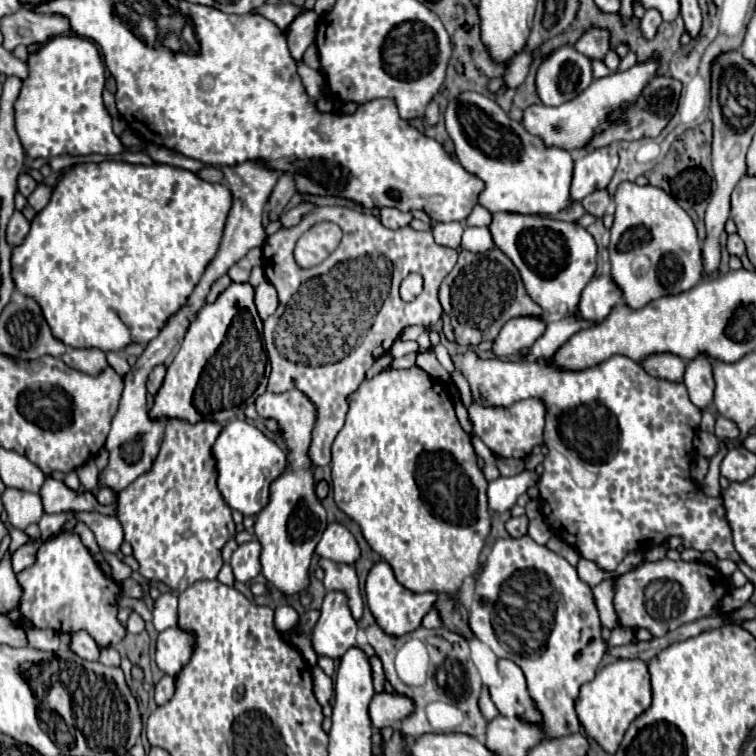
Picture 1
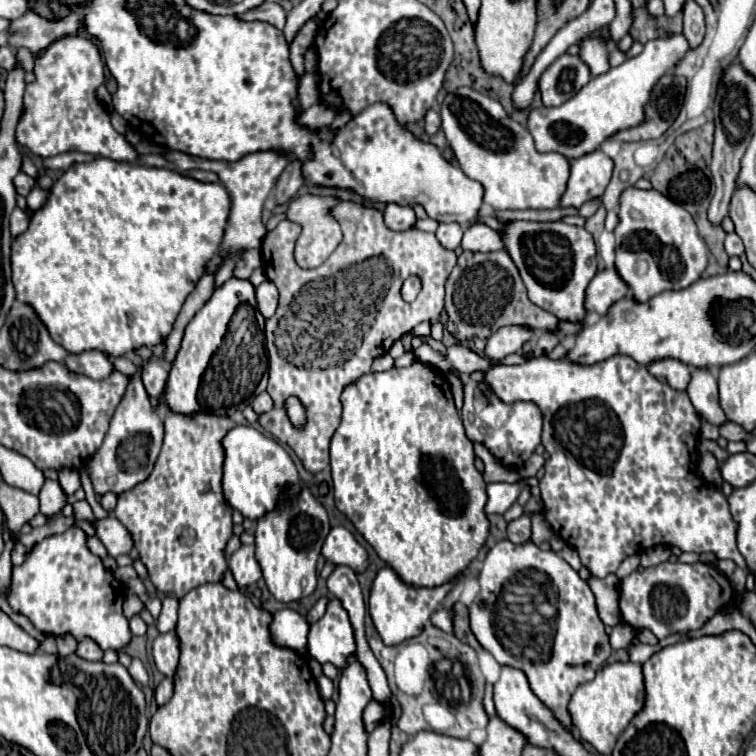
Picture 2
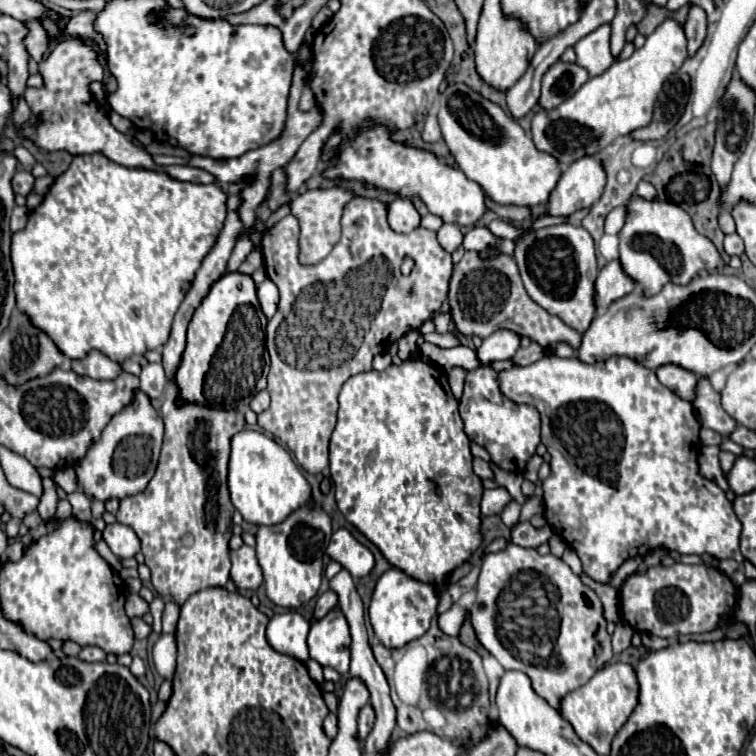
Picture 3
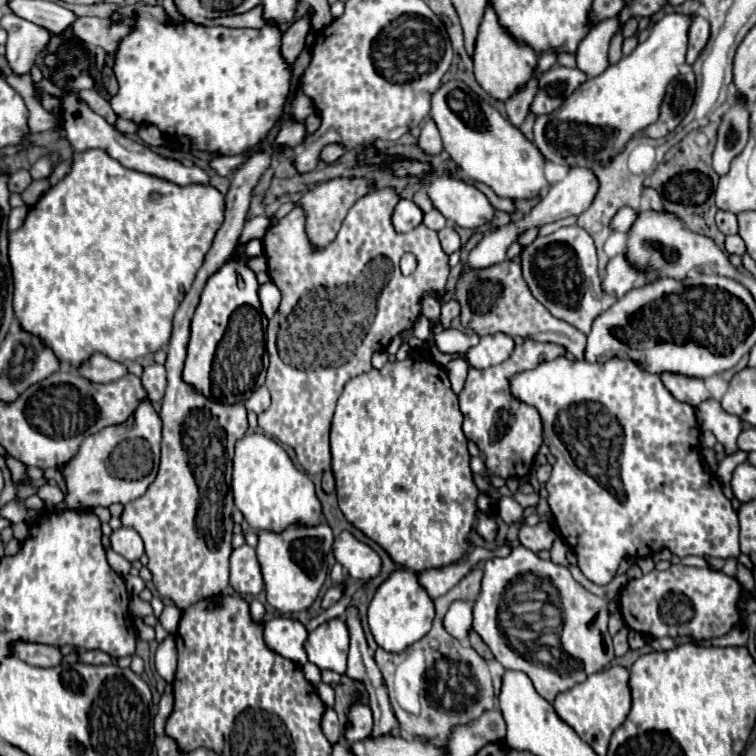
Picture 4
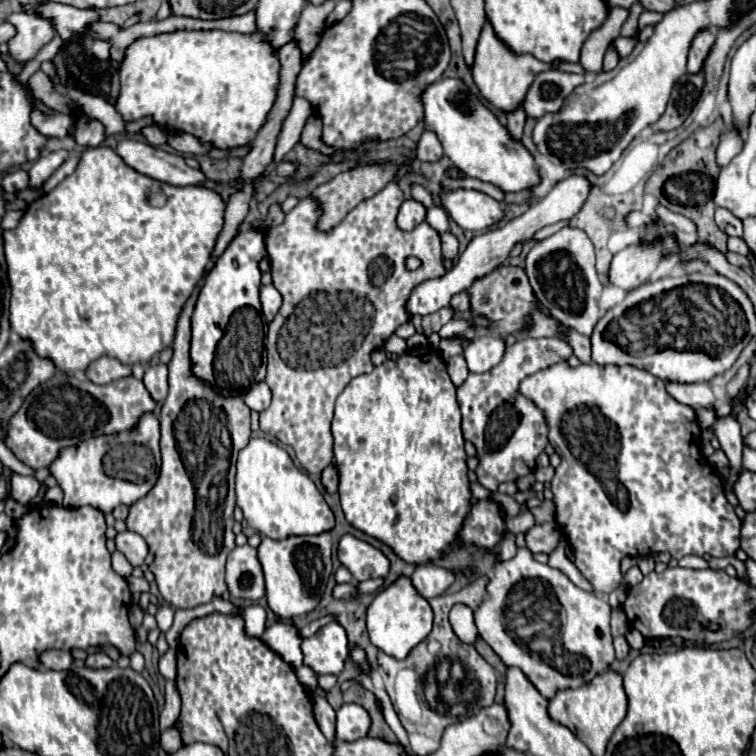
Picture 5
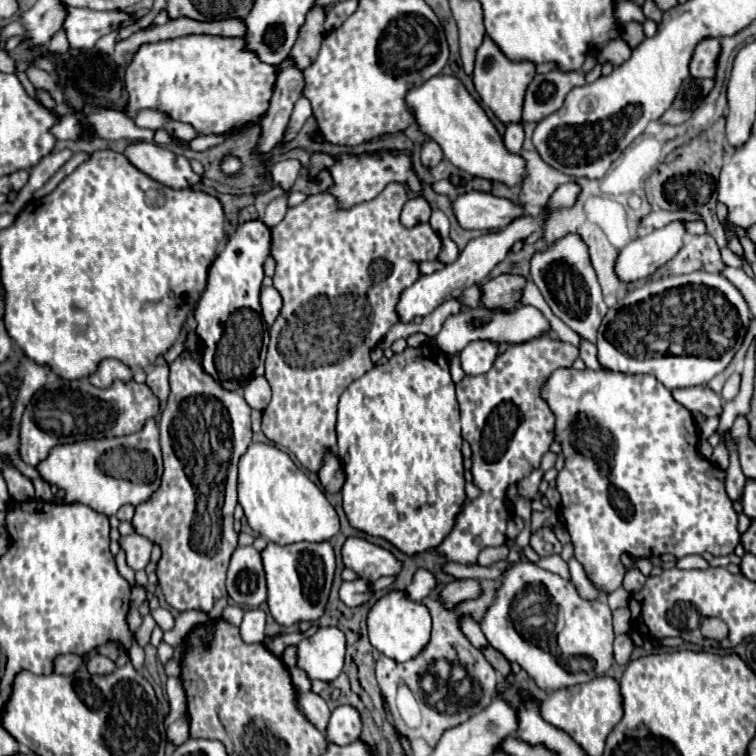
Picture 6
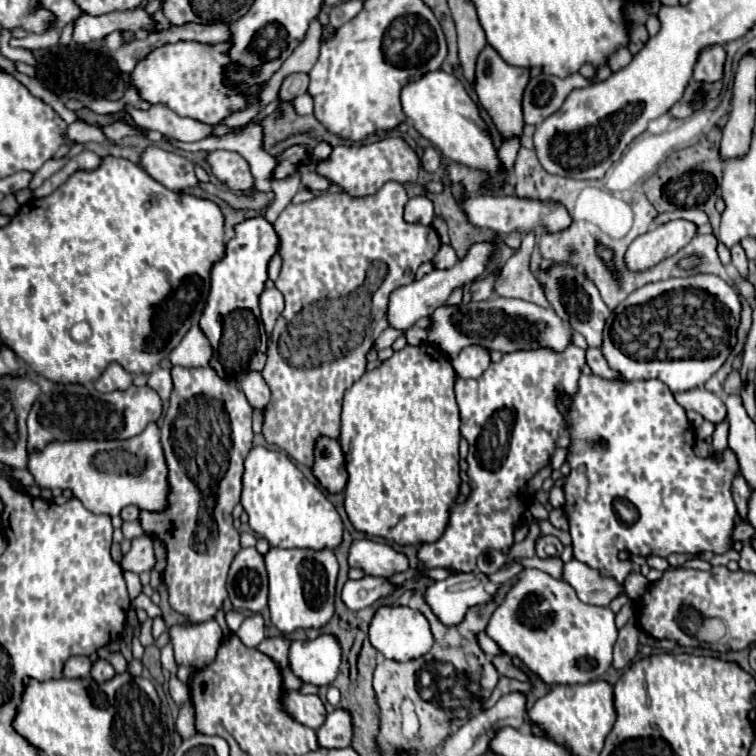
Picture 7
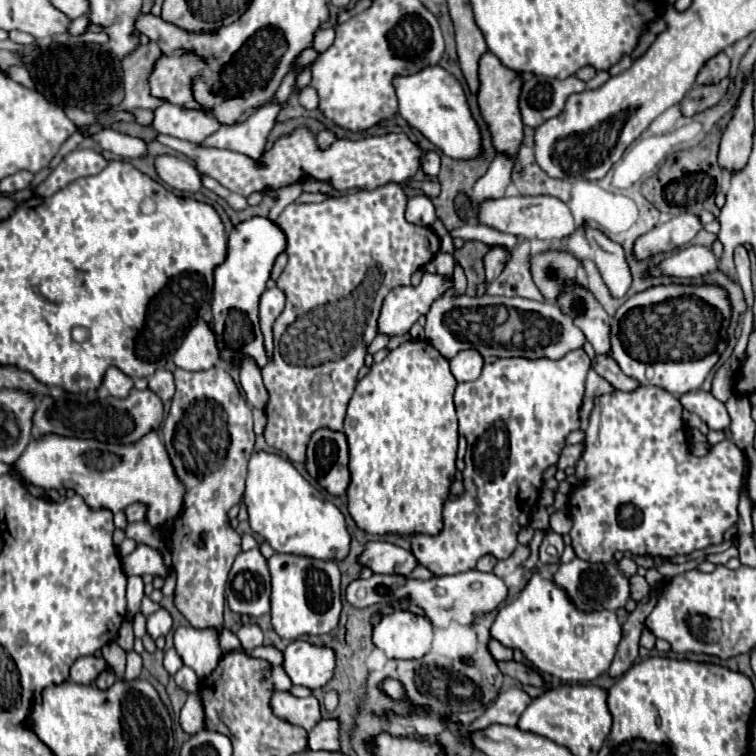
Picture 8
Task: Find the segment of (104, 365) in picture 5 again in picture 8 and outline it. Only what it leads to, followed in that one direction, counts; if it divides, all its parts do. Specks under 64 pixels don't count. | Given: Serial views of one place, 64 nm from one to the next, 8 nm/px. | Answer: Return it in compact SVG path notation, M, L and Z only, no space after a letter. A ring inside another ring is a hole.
M108 368L108 372L104 374L104 380L98 388L98 396L100 398L104 398L104 396L124 398L124 396L128 396L132 386L134 384L132 384L130 376L124 376L124 372L120 372L118 368Z

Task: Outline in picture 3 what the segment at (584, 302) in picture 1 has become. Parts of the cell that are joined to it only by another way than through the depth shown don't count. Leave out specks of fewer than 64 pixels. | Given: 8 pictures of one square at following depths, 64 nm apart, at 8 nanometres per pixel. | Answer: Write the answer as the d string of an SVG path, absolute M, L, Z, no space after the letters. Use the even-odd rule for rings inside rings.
M612 260L608 262L600 272L598 272L598 278L594 282L594 300L596 300L596 308L606 308L610 306L614 300L634 292L636 284L634 280L630 280L620 262L618 260Z

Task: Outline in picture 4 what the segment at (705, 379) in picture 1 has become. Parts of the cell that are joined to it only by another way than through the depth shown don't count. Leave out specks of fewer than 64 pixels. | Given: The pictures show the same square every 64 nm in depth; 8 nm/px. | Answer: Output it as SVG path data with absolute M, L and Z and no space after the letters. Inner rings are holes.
M716 398L704 400L704 404L700 404L696 408L696 412L698 412L700 428L714 432L718 442L722 442L726 446L726 454L738 450L736 438L738 438L742 426L740 426L740 420L736 416L724 412Z

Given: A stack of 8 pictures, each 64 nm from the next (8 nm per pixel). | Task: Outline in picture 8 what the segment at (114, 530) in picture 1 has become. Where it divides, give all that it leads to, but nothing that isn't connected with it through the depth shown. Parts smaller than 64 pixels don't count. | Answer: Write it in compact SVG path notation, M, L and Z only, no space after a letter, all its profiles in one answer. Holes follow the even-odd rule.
M138 544L136 550L128 556L122 558L122 568L124 572L142 576L142 574L152 574L152 576L168 576L168 568L164 568L162 556L158 554L158 550L150 548L148 544Z

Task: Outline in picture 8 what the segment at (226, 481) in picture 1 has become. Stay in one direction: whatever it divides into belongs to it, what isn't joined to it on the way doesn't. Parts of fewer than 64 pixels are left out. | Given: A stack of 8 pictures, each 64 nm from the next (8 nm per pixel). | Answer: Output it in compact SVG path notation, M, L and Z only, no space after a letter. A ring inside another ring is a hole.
M260 450L250 456L244 504L248 508L250 528L266 538L276 552L342 560L350 550L350 534L342 512L280 454Z

